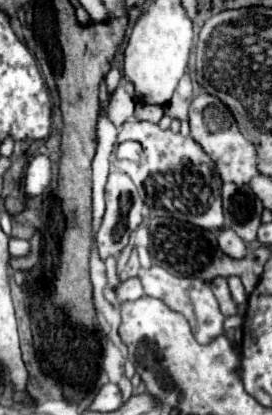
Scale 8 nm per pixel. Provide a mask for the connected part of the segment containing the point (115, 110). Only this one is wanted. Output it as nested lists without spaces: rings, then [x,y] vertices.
[[[121,81],[117,89],[111,93],[107,115],[115,127],[121,127],[127,119],[133,117],[135,99],[133,99],[133,85],[129,81]]]

